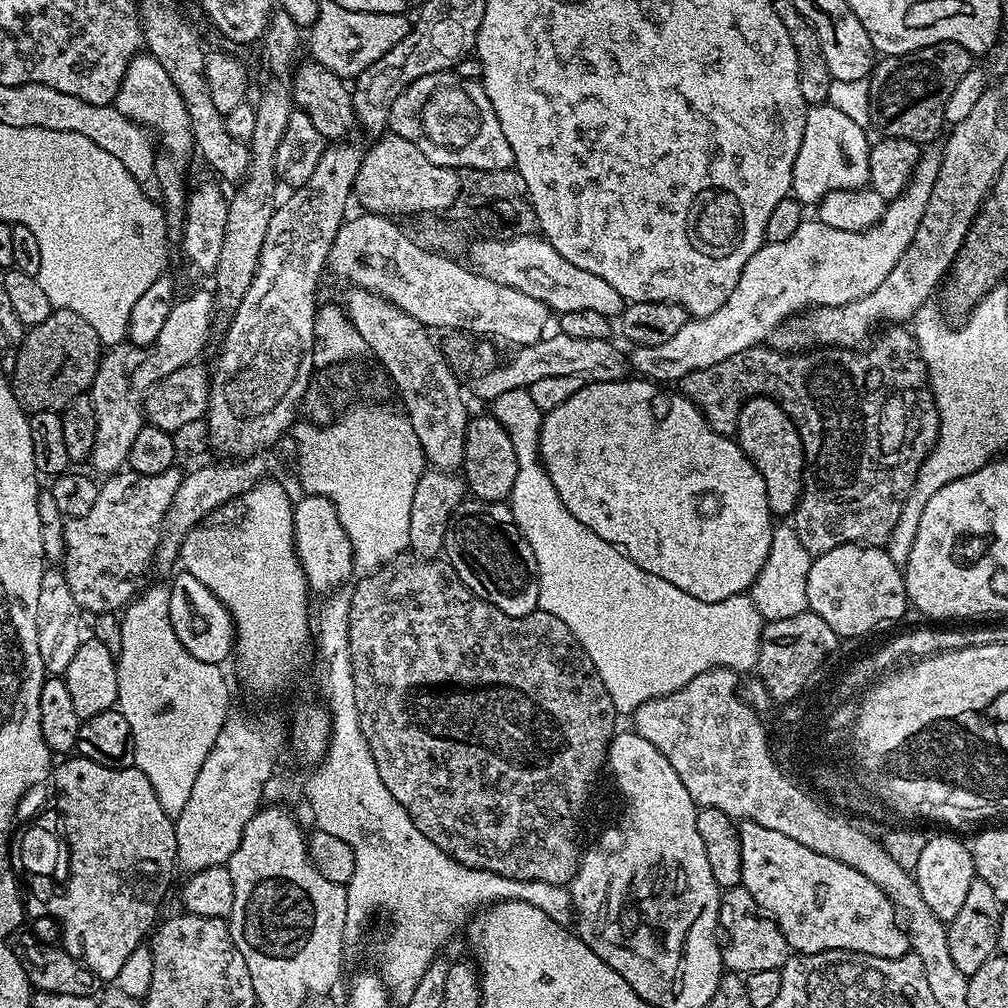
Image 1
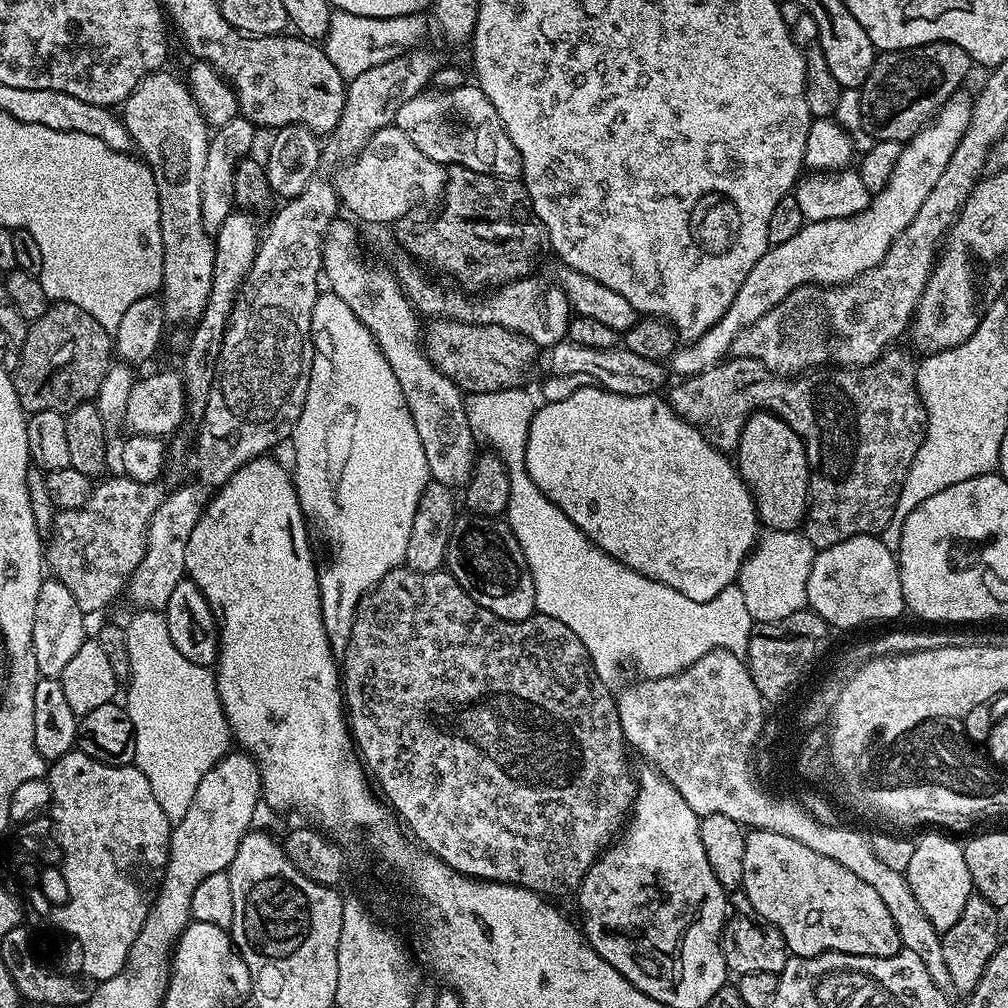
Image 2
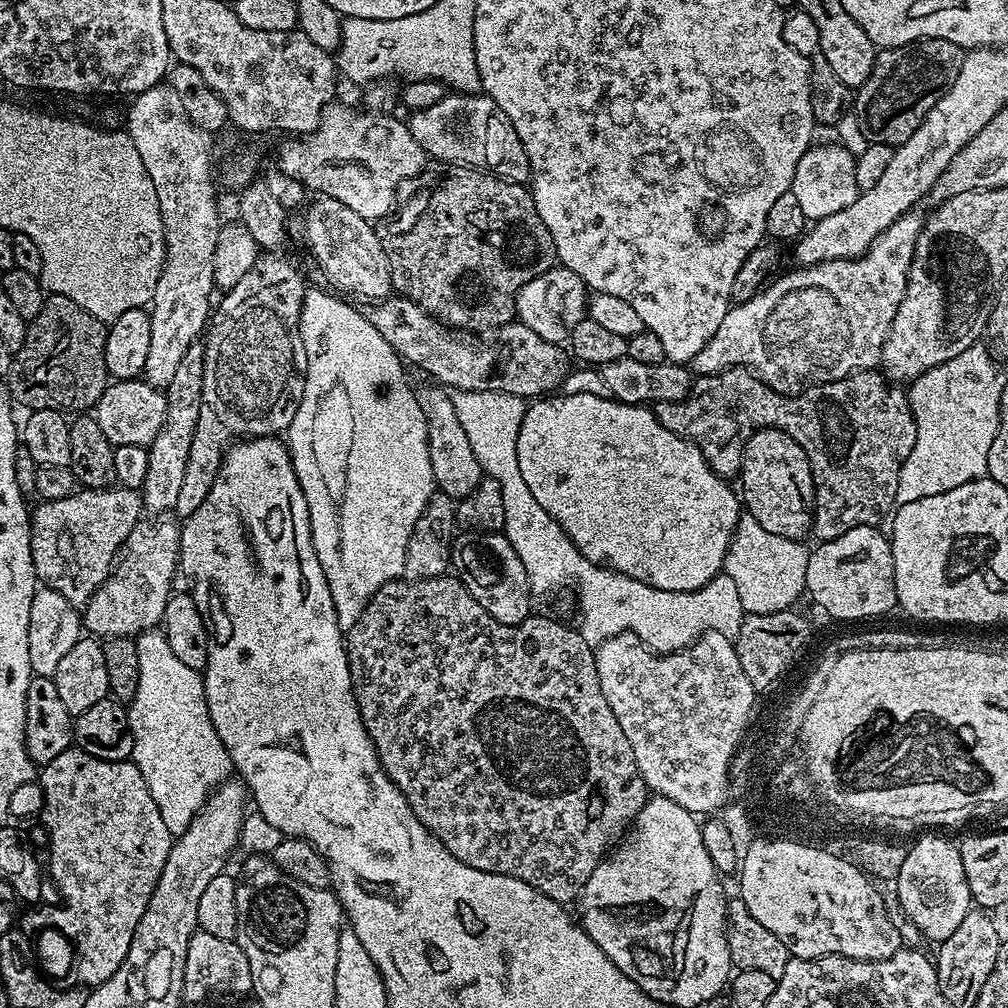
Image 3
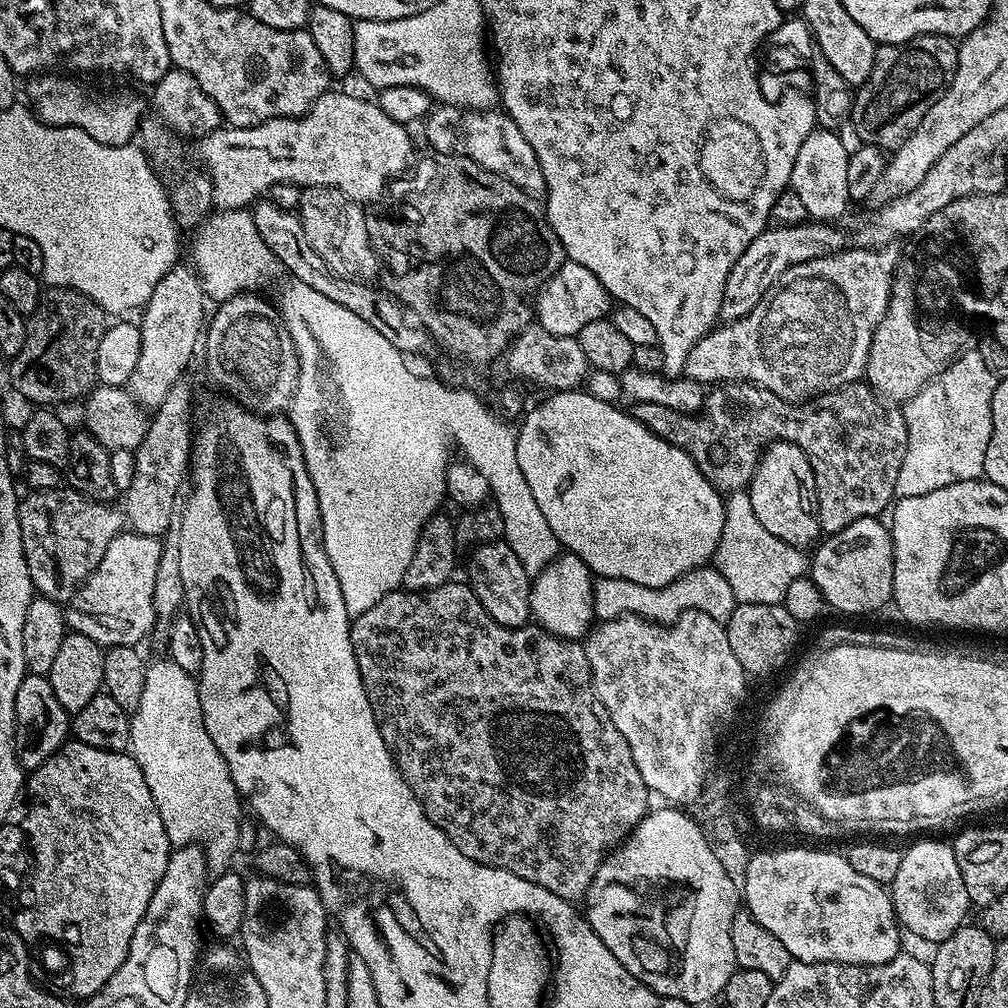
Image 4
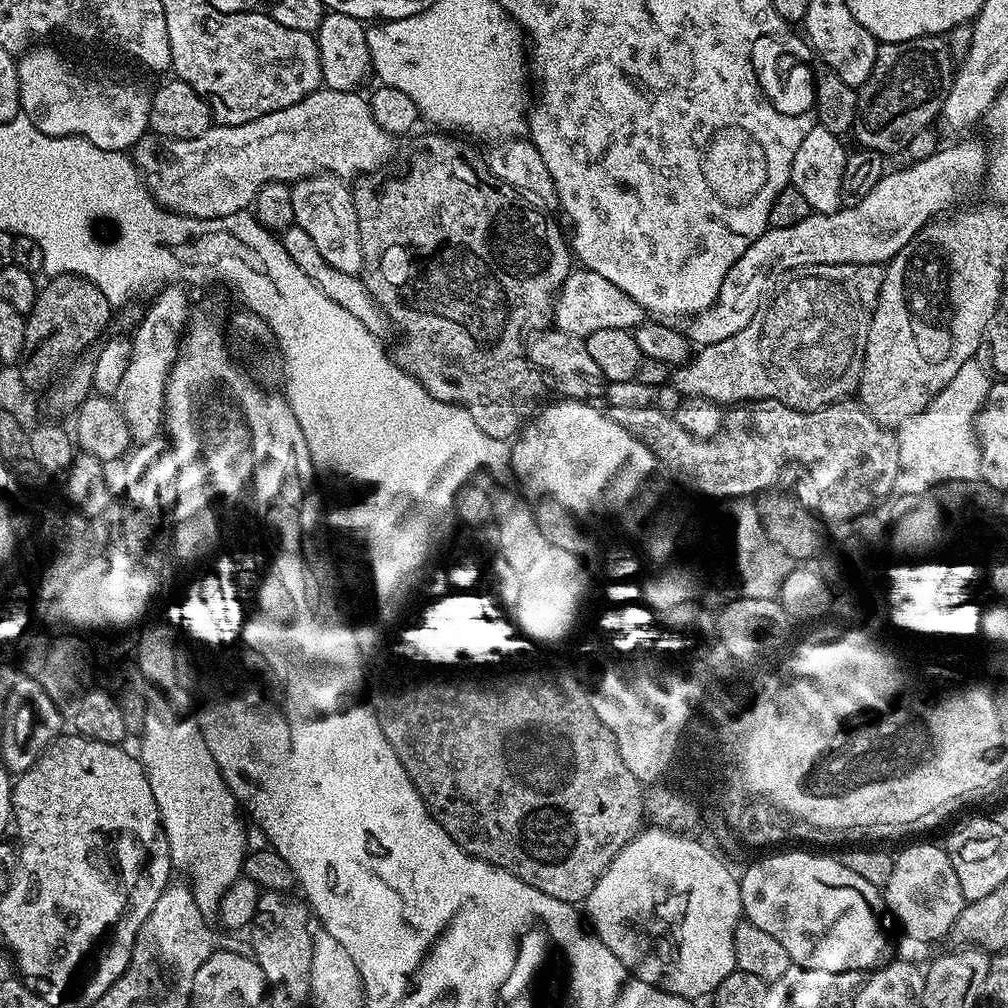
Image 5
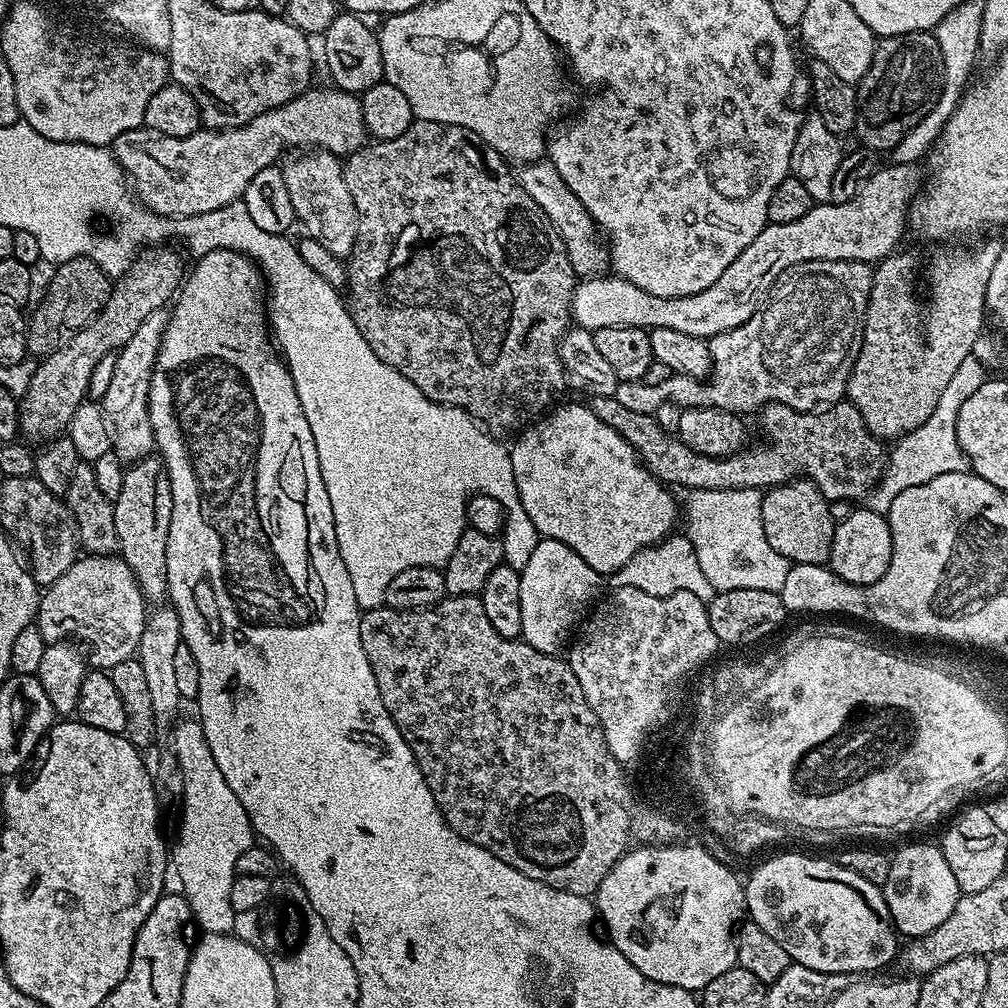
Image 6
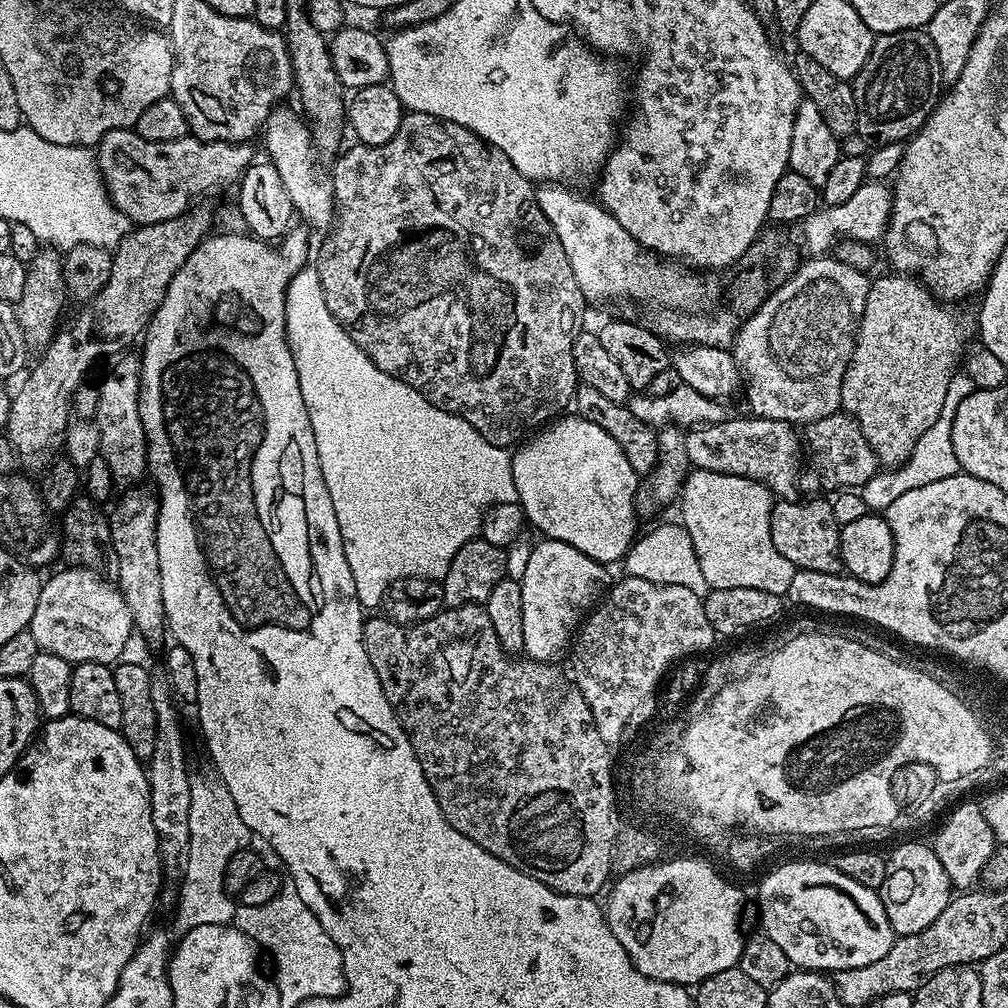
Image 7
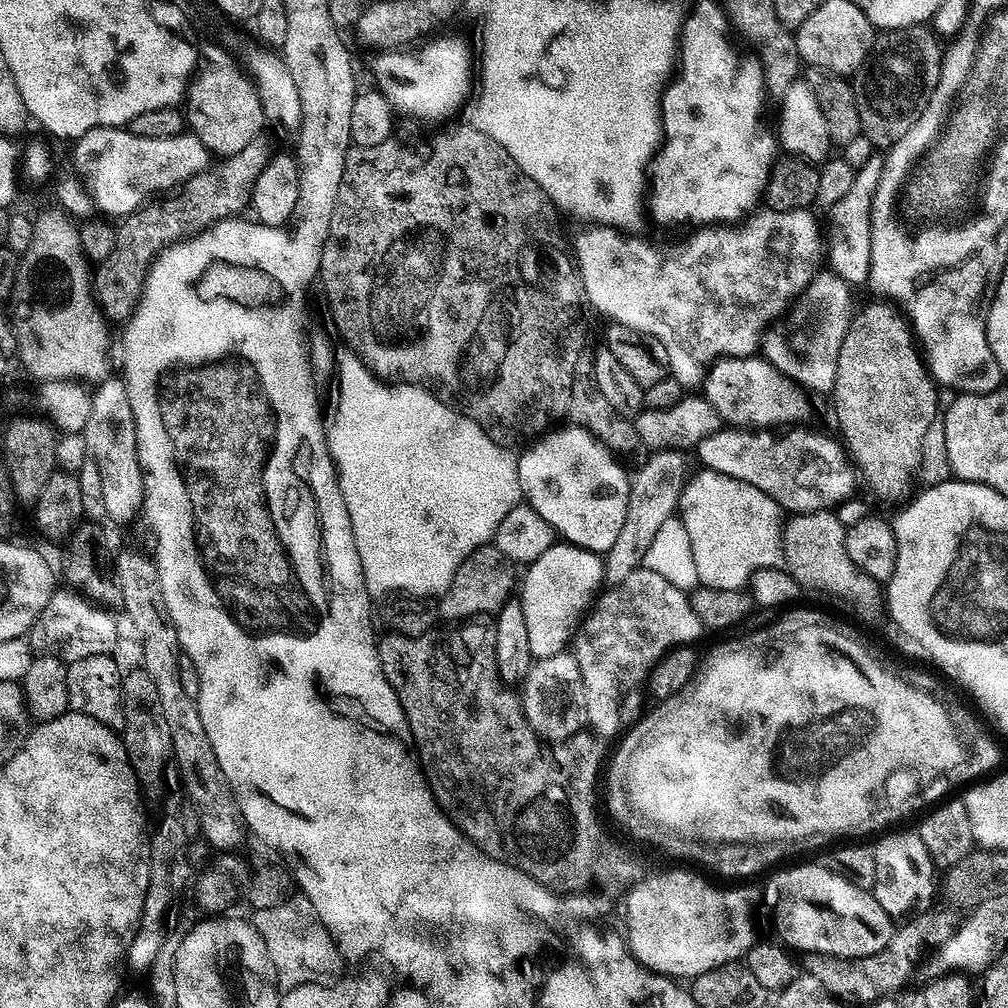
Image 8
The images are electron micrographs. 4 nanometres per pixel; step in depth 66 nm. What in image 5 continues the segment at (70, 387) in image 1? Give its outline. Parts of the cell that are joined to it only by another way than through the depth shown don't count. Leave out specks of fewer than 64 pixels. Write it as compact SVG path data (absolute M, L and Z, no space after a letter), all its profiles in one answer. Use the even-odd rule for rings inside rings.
M64 273L51 277L47 282L48 284L45 287L43 285L39 289L34 306L25 317L26 337L23 343L23 353L18 361L23 382L30 390L35 390L42 385L42 387L45 387L53 379L52 370L68 359L68 361L75 359L80 354L77 352L88 347L107 326L112 312L114 312L113 305L110 304L102 290L80 276Z

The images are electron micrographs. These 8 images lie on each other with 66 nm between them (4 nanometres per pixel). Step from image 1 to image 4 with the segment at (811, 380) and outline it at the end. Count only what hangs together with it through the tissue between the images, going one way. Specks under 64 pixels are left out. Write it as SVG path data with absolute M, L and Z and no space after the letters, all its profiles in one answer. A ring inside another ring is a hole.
M729 382L715 385L705 395L704 407L699 414L670 410L654 402L633 403L630 411L635 420L658 434L658 438L686 450L686 454L694 458L704 477L721 494L747 489L748 482L756 471L762 446L767 446L774 440L794 442L794 446L804 451L814 470L815 515L820 521L821 529L828 534L850 526L850 522L858 522L858 518L870 518L874 514L880 514L884 507L887 509L896 496L894 482L898 482L898 470L902 470L902 458L906 458L908 435L903 411L878 398L864 382L848 384L838 392L823 392L821 396L813 396L811 400L803 402L783 400L757 384Z

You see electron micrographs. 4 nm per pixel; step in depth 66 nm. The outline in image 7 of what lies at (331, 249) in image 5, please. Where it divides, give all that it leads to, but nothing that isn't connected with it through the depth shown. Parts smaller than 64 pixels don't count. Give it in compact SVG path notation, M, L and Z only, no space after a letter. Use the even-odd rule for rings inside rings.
M279 104L276 105L276 107L273 108L271 114L267 118L267 122L262 130L262 137L264 136L264 140L266 142L266 150L269 154L267 156L269 158L269 161L275 166L275 168L278 170L279 174L282 177L282 182L286 185L286 190L290 194L290 198L292 199L292 206L295 212L295 215L297 217L300 216L309 216L310 219L312 219L312 224L316 228L324 228L323 230L328 230L333 227L334 221L337 219L338 216L338 205L336 202L336 191L332 188L332 177L329 175L329 173L326 171L326 164L324 168L324 164L321 159L323 159L322 154L318 148L316 148L315 145L312 143L312 133L311 129L309 128L309 125L303 120L303 117L301 118L288 106L287 104Z

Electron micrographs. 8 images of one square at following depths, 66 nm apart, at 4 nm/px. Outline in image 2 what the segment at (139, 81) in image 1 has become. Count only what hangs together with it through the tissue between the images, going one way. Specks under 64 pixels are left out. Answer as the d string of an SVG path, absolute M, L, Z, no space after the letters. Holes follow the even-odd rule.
M168 70L152 72L138 82L136 89L124 99L122 119L134 141L135 151L154 174L158 190L164 251L165 321L195 322L204 313L210 298L216 253L213 237L202 222L202 170L206 170L210 129L196 109L187 83L181 77L179 80L171 76Z

